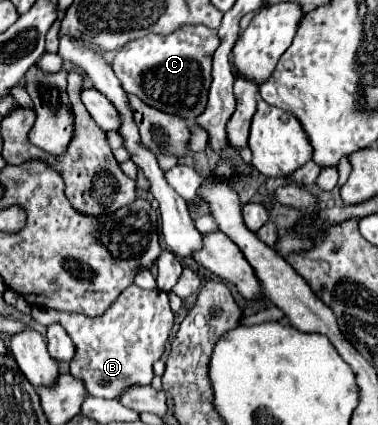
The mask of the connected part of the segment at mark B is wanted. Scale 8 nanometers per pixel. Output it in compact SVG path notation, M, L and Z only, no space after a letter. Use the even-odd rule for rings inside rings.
M137 285L127 287L101 317L37 307L33 307L31 317L43 327L51 323L61 323L65 327L75 345L71 375L85 381L89 395L103 399L117 399L135 385L151 385L153 361L165 353L165 345L173 329L173 311L169 307L167 293L161 289L145 291Z

